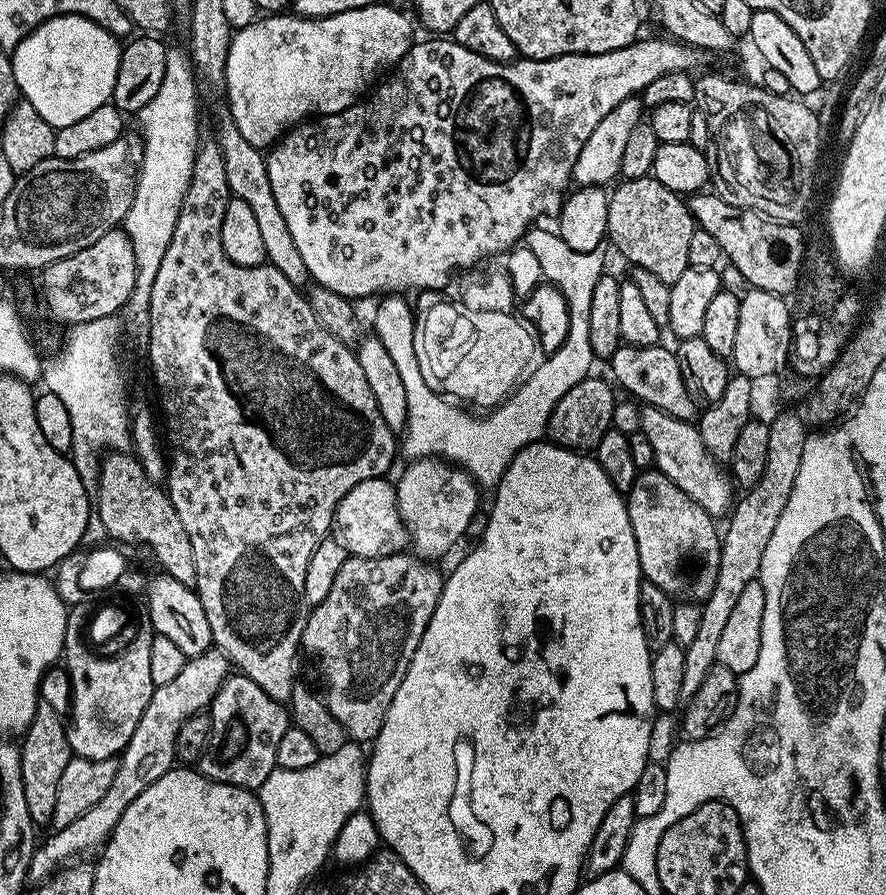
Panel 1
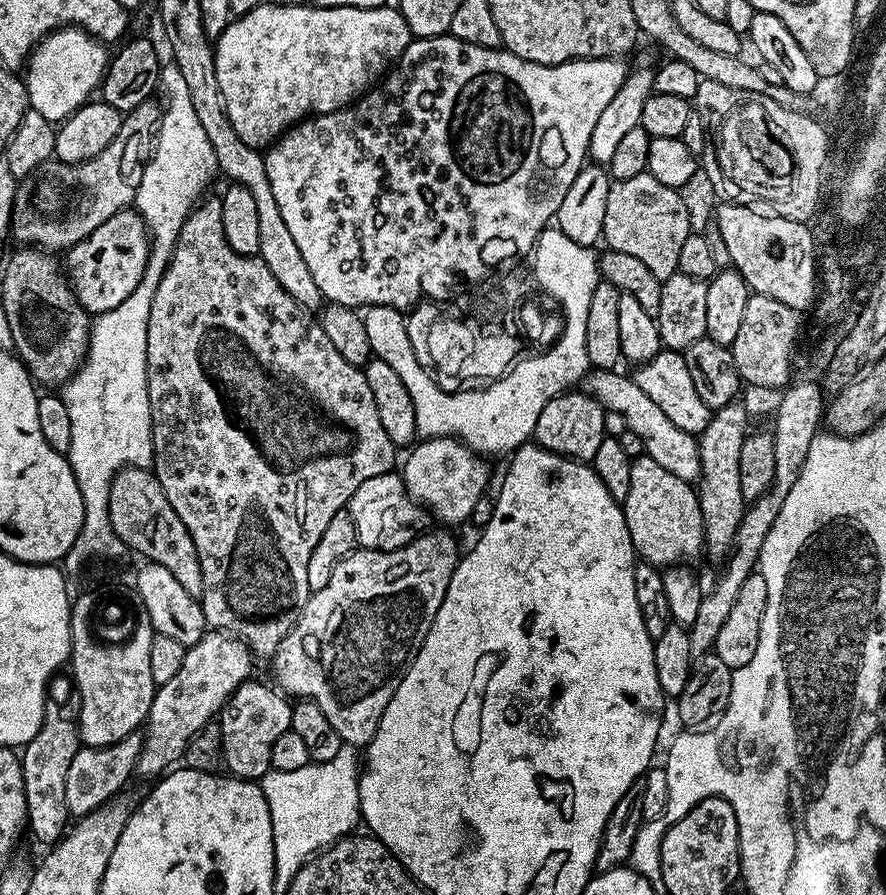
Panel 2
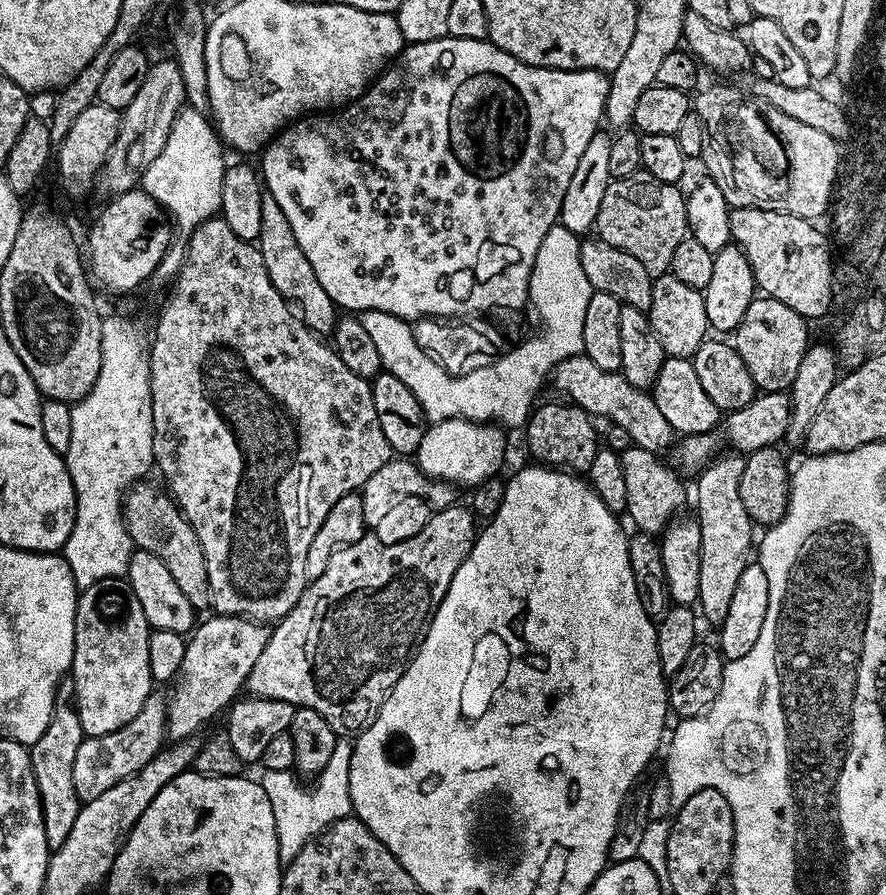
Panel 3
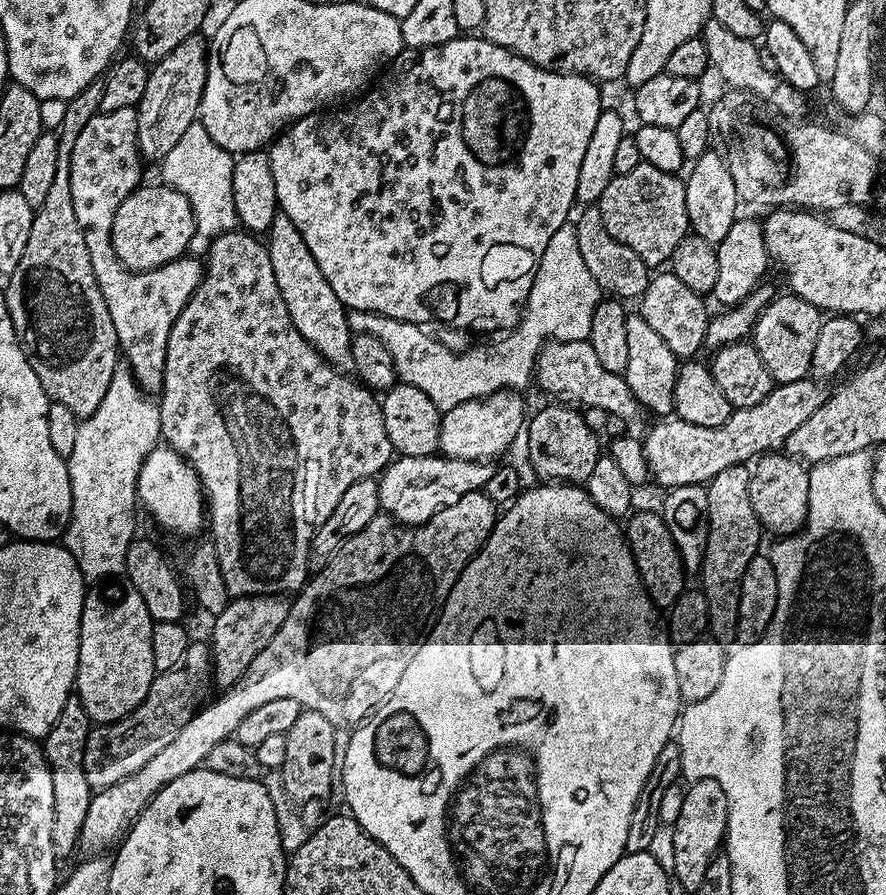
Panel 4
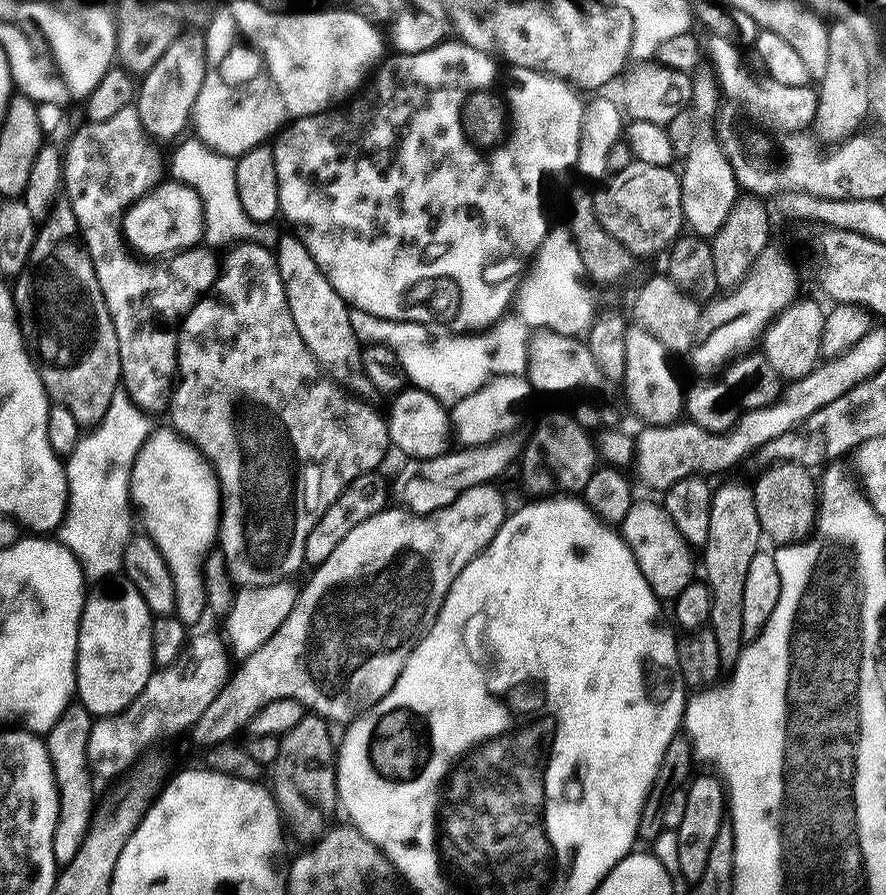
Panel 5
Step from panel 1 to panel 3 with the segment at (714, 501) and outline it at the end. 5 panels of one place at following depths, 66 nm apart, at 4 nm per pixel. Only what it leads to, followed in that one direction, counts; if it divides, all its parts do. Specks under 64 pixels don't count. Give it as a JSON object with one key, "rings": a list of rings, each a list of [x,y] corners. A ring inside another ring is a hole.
{"rings":[[[583,354],[566,358],[557,364],[554,373],[556,388],[565,392],[571,403],[584,409],[589,416],[603,414],[605,418],[613,420],[614,424],[622,426],[632,439],[637,448],[645,448],[651,452],[663,453],[663,448],[668,448],[674,439],[674,433],[670,422],[658,410],[654,398],[643,388],[635,388],[634,385],[620,372],[607,372],[602,366],[594,366],[590,358]]]}

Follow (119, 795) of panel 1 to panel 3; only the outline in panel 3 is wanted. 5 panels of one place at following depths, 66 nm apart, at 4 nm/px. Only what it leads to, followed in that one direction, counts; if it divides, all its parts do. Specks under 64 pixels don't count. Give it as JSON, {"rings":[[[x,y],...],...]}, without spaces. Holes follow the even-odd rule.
{"rings":[[[212,614],[209,620],[203,620],[187,637],[186,658],[182,658],[180,675],[171,685],[172,696],[170,692],[167,697],[166,736],[172,742],[193,737],[207,720],[220,711],[221,715],[241,695],[250,670],[254,670],[254,662],[258,662],[258,654],[262,654],[270,635],[263,623],[248,620],[245,616]]]}

